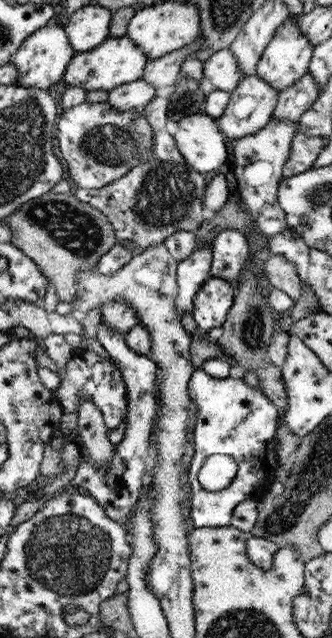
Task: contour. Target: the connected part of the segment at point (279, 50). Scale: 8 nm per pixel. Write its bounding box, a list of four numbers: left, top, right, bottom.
[258,16,315,90]

